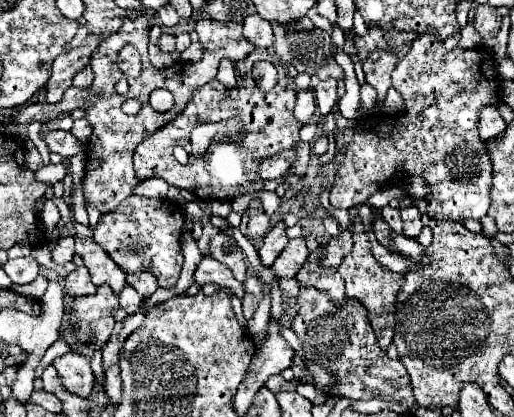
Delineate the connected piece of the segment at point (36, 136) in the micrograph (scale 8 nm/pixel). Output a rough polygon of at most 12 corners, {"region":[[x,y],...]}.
{"region":[[41,123],[28,127],[28,138],[38,149],[44,166],[49,165],[50,151],[40,137]]}

